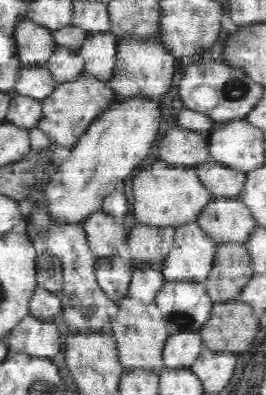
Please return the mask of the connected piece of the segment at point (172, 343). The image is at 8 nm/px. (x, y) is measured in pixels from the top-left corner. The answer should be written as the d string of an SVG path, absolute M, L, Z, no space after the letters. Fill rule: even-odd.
M185 331L170 335L167 339L163 358L166 368L191 368L205 350L200 331Z

